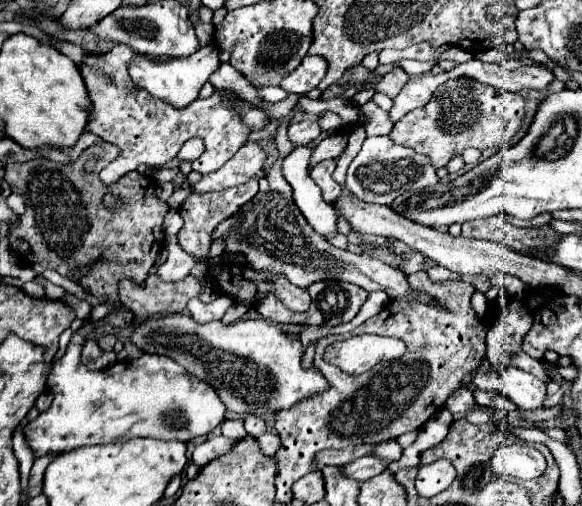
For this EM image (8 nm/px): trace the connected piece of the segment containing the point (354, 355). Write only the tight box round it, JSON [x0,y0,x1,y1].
[324,334,406,376]

